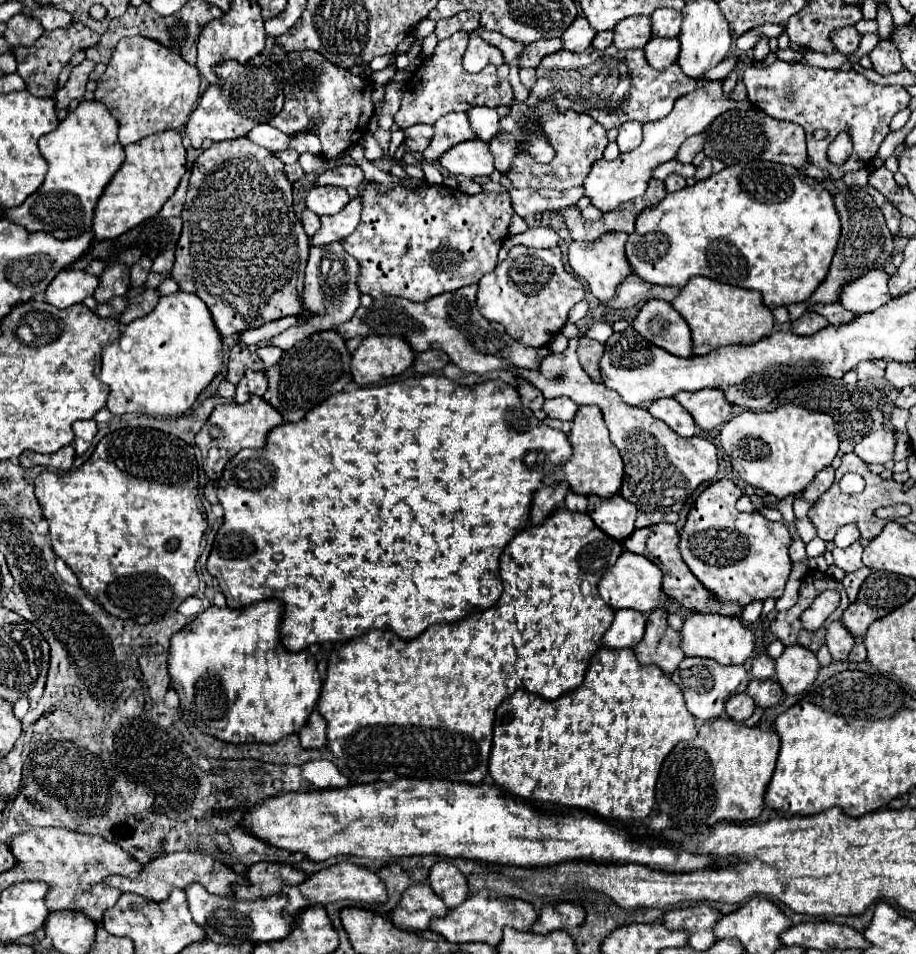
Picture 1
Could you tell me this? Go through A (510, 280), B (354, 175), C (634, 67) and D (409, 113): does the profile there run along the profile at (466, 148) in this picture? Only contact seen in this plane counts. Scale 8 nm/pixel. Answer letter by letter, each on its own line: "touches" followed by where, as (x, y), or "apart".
A: apart
B: apart
C: touches (491, 155)
D: apart

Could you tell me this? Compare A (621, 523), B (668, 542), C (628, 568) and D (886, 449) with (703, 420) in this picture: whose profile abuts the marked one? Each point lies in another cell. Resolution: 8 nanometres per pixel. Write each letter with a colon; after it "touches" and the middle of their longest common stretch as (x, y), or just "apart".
A: apart
B: apart
C: apart
D: apart

